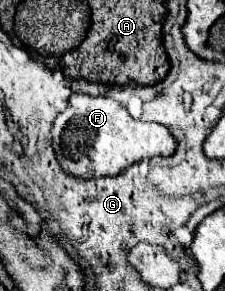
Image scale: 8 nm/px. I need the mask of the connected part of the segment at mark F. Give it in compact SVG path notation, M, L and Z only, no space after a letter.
M73 94L67 108L55 118L51 136L51 146L63 172L75 178L117 176L125 168L145 158L167 158L175 152L175 140L165 126L133 120L123 106L105 96Z

